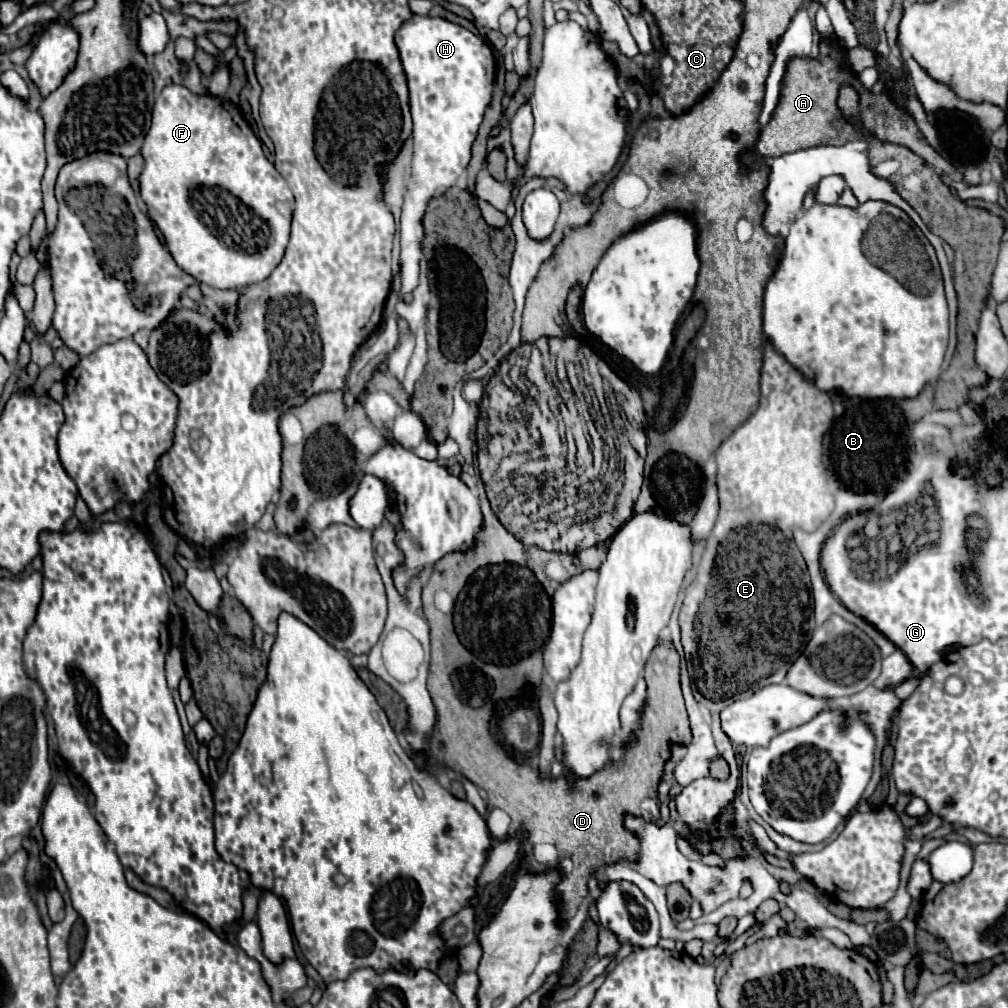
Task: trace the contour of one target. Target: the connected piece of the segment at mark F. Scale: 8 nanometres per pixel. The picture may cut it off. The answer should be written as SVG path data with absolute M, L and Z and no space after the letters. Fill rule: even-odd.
M165 86L163 92L159 94L159 98L155 100L155 106L153 106L153 120L151 120L151 128L145 136L145 144L141 148L141 156L145 160L145 166L143 166L143 172L139 176L139 188L141 188L141 198L143 202L147 204L147 210L149 210L149 216L153 218L153 222L157 222L157 228L161 230L163 234L163 240L165 240L165 246L169 248L171 256L175 258L175 262L191 276L197 278L197 282L201 284L207 284L211 288L221 288L221 290L241 290L241 288L247 288L251 284L257 284L261 280L265 280L283 260L283 252L287 250L287 244L289 244L289 230L291 230L291 220L285 218L283 214L277 212L275 204L277 200L283 200L283 196L293 196L291 194L291 188L287 184L287 180L283 180L283 176L279 176L277 168L273 162L269 162L263 154L263 148L261 148L261 142L259 138L253 134L253 130L249 128L247 120L243 118L243 114L239 112L239 108L225 100L225 98L213 98L209 94L193 94L191 90L187 90L185 86Z

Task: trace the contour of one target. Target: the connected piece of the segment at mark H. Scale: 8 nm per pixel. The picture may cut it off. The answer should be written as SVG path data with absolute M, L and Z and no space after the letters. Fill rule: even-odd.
M413 16L405 22L395 42L401 54L403 70L407 74L411 114L413 114L413 164L411 180L403 202L399 222L401 232L401 300L411 302L413 290L419 286L419 262L423 258L423 216L429 198L439 188L455 186L457 178L467 170L471 160L471 146L483 122L483 114L491 102L495 82L493 48L467 28L443 18Z

